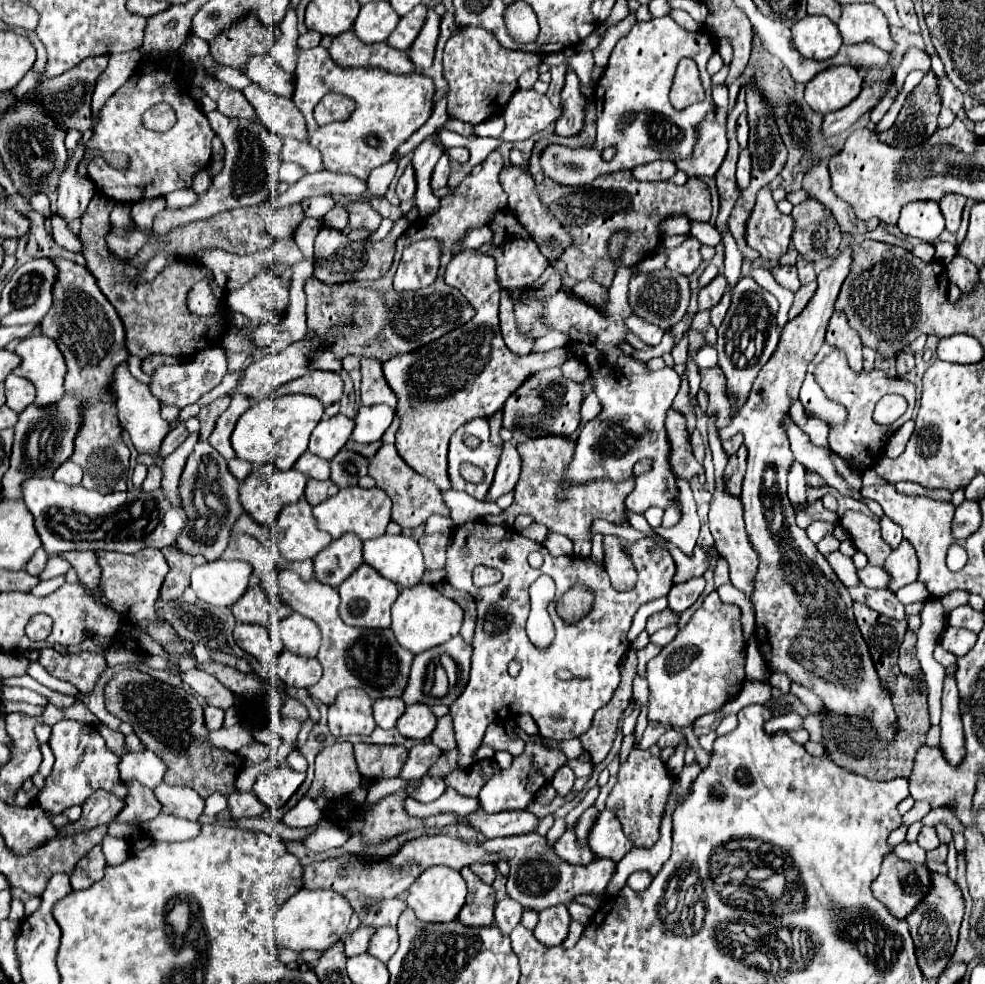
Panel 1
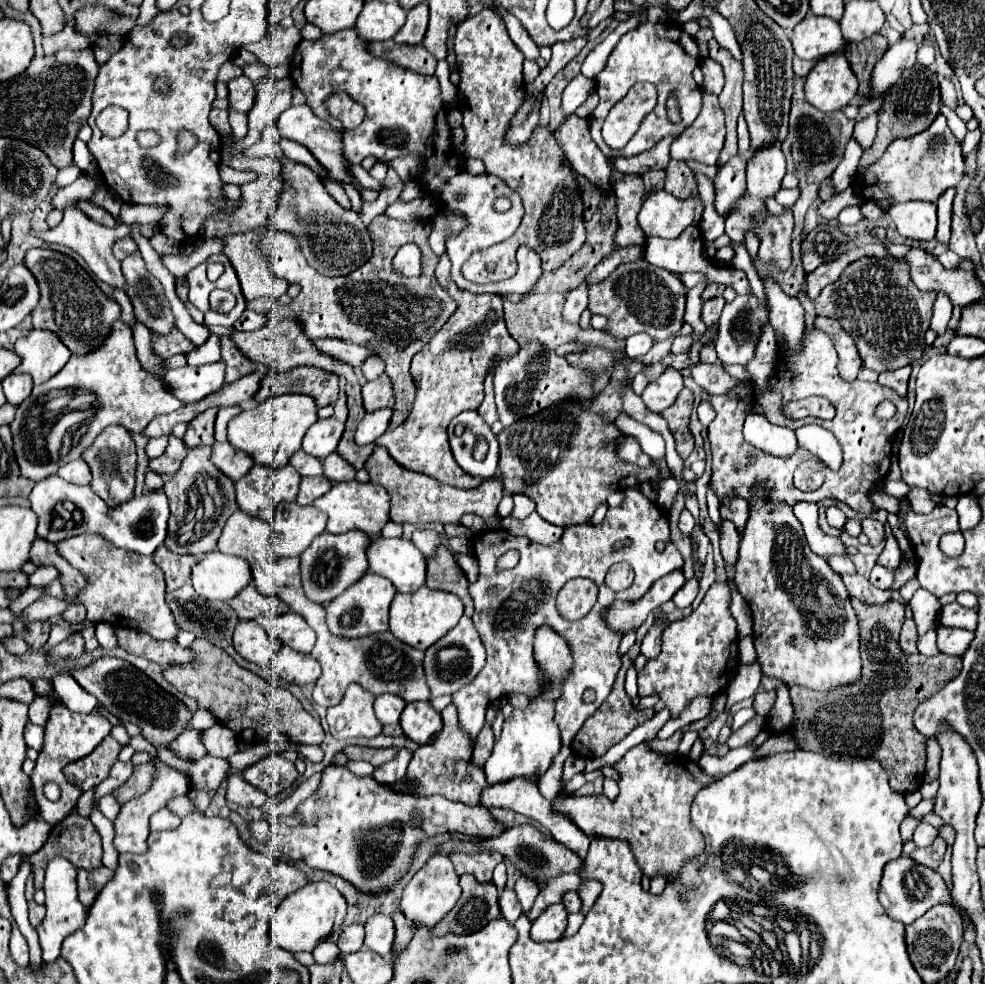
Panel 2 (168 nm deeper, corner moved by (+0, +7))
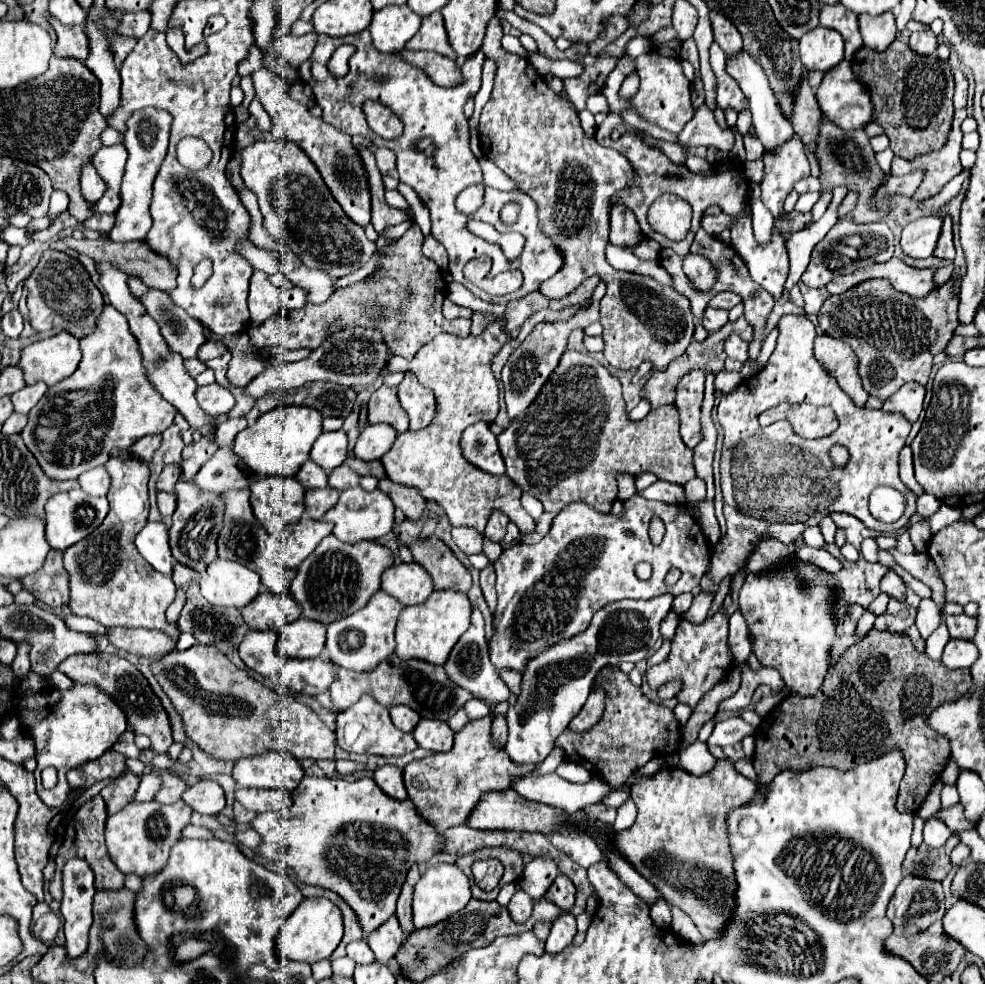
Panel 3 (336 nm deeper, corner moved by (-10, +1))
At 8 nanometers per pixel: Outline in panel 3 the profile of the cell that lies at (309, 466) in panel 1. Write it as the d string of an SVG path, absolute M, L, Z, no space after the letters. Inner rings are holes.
M306 460L302 468L296 474L298 482L304 484L304 488L326 488L328 486L328 474L324 468L320 468L316 462Z

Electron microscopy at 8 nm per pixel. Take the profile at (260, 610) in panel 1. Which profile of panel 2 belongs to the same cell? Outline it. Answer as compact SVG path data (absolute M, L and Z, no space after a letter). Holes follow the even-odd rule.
M254 584L246 586L228 604L234 608L234 612L238 614L240 620L256 620L260 616L278 616L278 614L284 614L288 610L288 606L282 604L282 600L262 596L254 588Z

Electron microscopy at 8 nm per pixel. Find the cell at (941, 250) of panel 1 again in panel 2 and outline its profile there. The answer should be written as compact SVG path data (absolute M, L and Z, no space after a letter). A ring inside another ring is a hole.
M946 250L944 254L940 254L940 256L938 256L938 262L940 262L944 268L948 268L948 270L958 270L960 258L958 258L952 250Z

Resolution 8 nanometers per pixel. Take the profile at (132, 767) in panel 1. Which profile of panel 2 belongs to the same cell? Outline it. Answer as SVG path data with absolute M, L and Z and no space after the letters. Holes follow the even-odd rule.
M156 762L156 778L154 778L154 784L152 788L142 794L140 798L134 798L130 802L124 804L124 808L120 810L120 814L114 818L114 848L118 854L124 854L124 852L130 852L130 854L142 854L146 852L146 838L150 834L150 816L154 812L158 812L160 808L164 808L172 798L176 796L184 796L188 792L188 780L186 776L182 776L180 772L168 768L166 764L162 762Z

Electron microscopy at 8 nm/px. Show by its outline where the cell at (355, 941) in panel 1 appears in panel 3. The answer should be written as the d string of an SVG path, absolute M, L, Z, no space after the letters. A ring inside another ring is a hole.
M362 938L362 940L354 940L346 946L346 954L348 958L352 958L356 964L370 964L374 960L374 954L368 946L368 942Z

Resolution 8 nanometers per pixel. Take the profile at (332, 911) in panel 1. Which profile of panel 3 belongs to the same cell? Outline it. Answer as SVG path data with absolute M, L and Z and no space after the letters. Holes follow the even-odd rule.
M304 898L300 906L288 916L284 926L278 930L276 954L286 960L314 964L318 960L330 958L330 954L340 944L342 934L344 934L344 920L336 904L332 904L328 898Z

